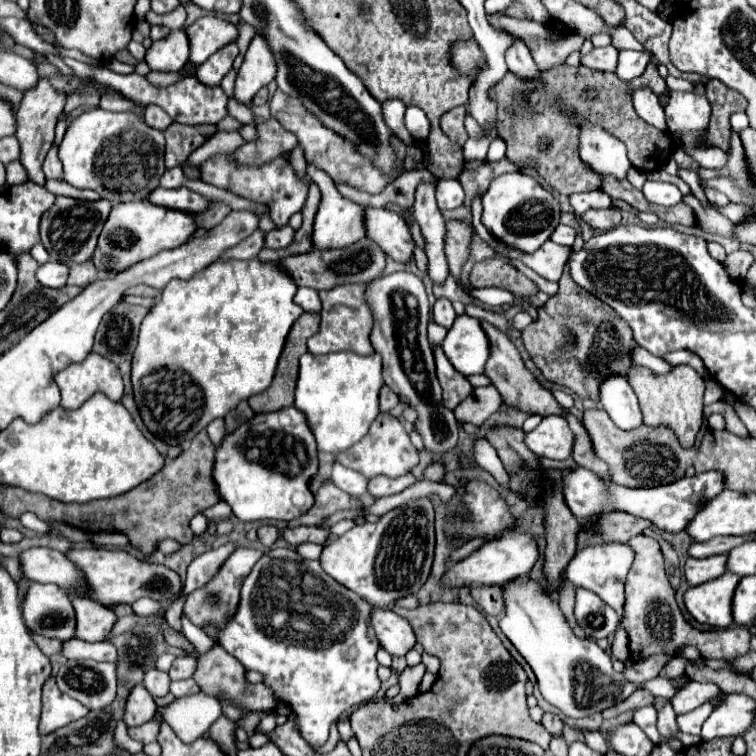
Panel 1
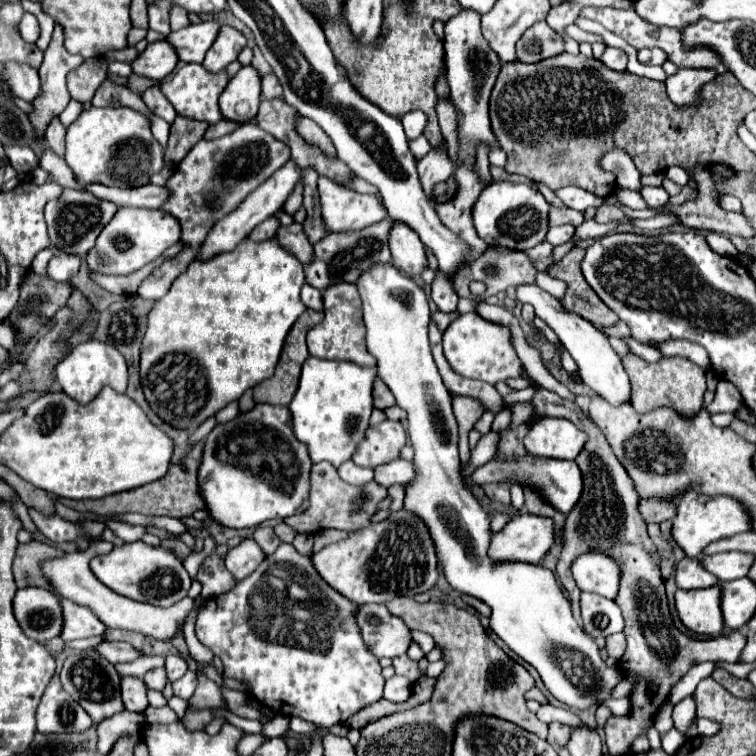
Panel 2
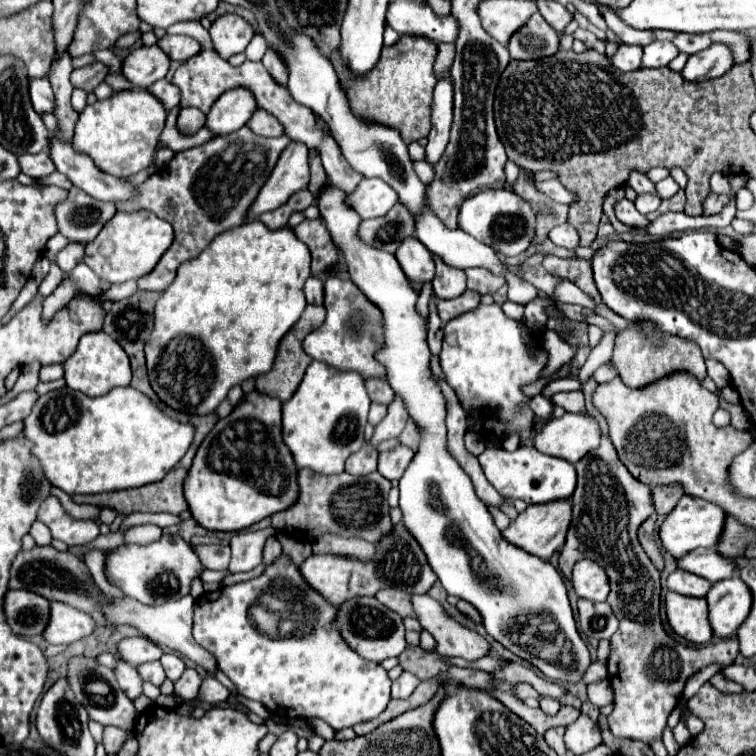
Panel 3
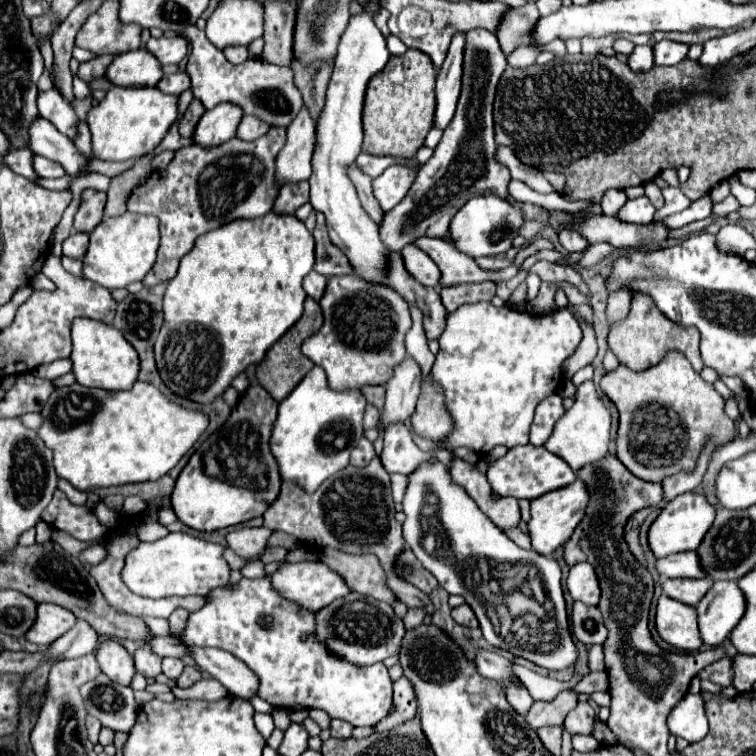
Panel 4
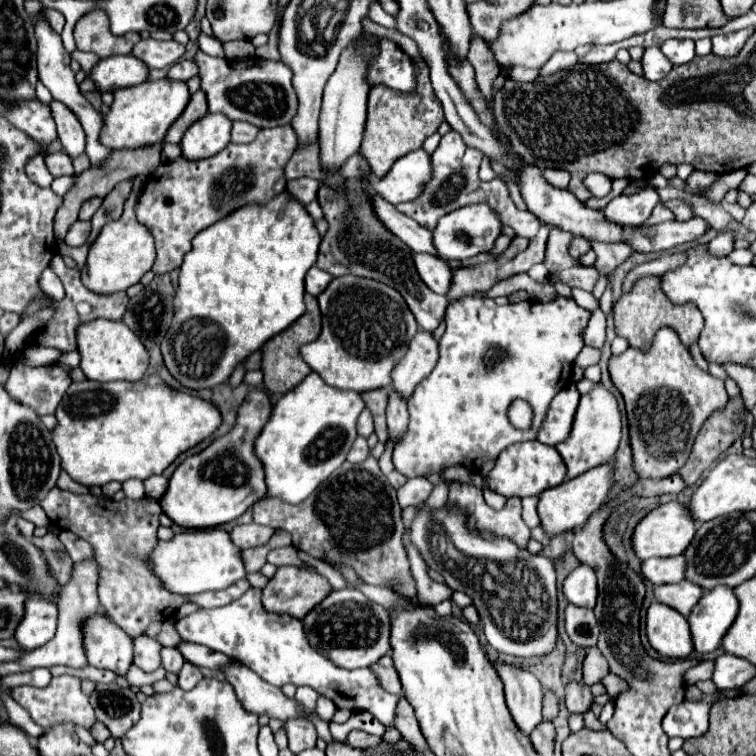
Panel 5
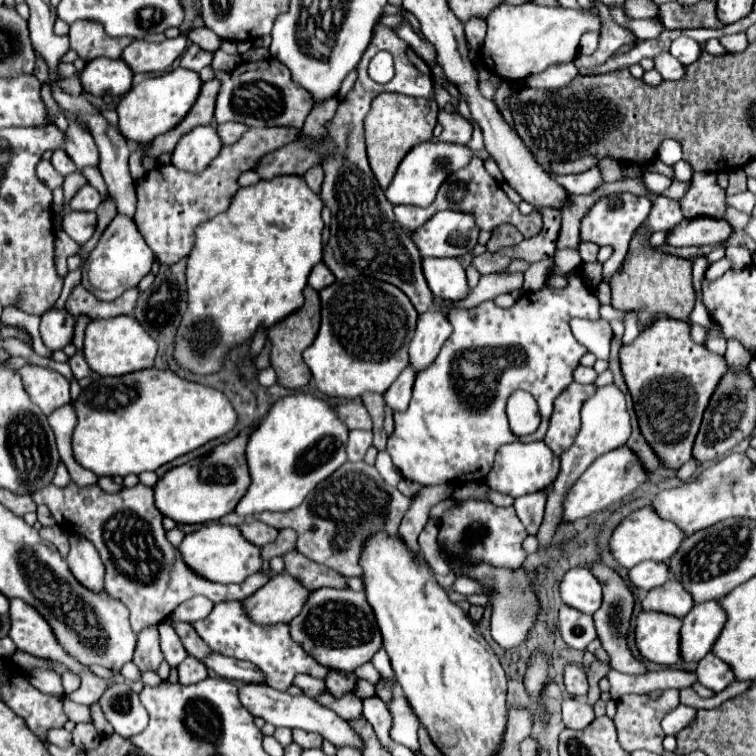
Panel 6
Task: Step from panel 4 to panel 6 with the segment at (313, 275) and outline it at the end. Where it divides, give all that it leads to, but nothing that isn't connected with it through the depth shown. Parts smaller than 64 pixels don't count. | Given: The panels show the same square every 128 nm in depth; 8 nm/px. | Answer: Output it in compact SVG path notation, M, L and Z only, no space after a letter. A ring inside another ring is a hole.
M320 262L320 264L316 264L316 266L312 268L310 278L308 278L308 284L310 284L312 288L316 288L316 290L322 290L322 288L330 286L334 280L336 280L336 278L332 276L330 268L328 268L324 262Z

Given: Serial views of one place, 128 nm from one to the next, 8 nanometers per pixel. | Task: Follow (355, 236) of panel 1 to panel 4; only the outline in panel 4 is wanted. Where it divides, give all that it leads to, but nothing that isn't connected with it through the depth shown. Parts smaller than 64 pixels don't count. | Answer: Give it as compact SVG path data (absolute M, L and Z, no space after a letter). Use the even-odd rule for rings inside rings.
M394 164L386 168L374 182L374 196L378 198L380 206L384 210L394 208L406 194L408 188L412 186L412 180L416 180L416 166L406 166L406 164Z

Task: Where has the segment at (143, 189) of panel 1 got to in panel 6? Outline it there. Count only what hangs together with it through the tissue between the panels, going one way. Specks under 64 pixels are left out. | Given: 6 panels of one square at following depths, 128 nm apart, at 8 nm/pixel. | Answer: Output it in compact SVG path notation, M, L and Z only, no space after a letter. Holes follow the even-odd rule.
M176 68L172 72L166 72L164 76L148 78L142 84L132 86L130 92L126 92L116 106L116 112L120 116L120 122L118 122L120 132L134 142L148 142L160 134L166 134L178 122L184 120L188 110L198 100L200 88L202 88L202 80L198 72L192 72L186 68Z

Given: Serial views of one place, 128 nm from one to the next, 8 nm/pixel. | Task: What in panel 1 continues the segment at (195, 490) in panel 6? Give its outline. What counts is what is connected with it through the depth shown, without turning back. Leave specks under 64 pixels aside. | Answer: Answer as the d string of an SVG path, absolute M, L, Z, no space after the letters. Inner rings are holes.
M290 406L276 412L256 414L240 428L226 432L222 444L216 448L212 480L216 480L216 492L220 492L220 498L232 508L232 514L240 522L288 522L308 512L314 504L314 496L308 484L316 470L316 440L306 426L304 414Z

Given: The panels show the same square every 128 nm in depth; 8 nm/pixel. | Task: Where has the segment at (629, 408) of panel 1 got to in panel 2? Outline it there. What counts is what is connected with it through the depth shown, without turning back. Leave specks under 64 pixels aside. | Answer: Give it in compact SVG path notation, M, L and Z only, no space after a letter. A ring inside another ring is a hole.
M520 284L520 286L516 286L516 300L522 302L522 304L532 304L534 306L536 316L540 320L544 320L556 332L556 336L562 342L562 346L568 350L568 354L580 366L582 380L596 394L604 396L614 406L630 400L630 380L628 380L628 374L626 374L626 370L622 366L620 356L612 350L612 346L608 344L608 338L602 332L598 332L588 320L582 320L582 316L578 316L574 312L568 312L560 304L560 300L556 300L554 296L550 296L548 292L544 292L536 284Z

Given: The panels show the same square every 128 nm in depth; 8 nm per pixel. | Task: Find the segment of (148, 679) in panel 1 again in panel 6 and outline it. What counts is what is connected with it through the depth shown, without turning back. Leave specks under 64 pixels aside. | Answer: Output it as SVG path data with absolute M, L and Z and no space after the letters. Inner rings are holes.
M148 626L144 628L144 632L138 632L138 644L136 644L136 652L134 652L134 664L140 670L158 670L158 666L162 664L164 654L160 650L160 642L158 642L158 628L156 626Z

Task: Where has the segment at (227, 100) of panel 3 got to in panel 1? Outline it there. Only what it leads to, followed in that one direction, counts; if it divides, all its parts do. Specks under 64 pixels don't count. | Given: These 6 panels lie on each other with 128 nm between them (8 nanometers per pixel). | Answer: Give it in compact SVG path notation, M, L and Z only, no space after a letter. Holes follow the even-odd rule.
M256 36L244 56L244 64L238 70L236 86L234 86L234 100L250 106L256 92L270 84L270 80L276 76L276 64L272 58L272 52L264 38Z

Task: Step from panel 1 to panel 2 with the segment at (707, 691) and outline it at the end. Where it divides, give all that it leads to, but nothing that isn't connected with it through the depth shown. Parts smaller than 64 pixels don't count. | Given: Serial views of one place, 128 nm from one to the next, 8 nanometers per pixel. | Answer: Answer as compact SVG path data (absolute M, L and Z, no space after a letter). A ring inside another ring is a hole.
M692 696L684 698L682 702L678 702L678 704L674 706L672 718L674 718L674 728L676 728L678 732L682 732L684 738L688 738L690 724L696 720L696 704L694 704Z

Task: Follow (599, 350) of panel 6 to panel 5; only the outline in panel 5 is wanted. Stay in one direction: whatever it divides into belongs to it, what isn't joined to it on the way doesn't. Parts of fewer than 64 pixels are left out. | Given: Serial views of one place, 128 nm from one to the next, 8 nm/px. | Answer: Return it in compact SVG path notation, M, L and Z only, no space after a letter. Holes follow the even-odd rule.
M602 310L592 312L592 318L590 318L586 330L582 332L582 336L584 336L586 346L602 350L604 340L606 340L606 316L602 314Z

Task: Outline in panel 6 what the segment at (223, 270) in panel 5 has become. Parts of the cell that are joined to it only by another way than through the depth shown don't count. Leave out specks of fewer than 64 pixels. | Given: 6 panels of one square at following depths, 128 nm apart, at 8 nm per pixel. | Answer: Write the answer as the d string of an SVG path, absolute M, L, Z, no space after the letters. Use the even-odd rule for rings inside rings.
M276 176L276 180L260 180L254 186L240 188L228 210L216 214L196 228L196 244L188 256L188 310L182 316L176 334L174 356L194 374L212 374L222 366L222 356L234 344L250 338L258 324L272 326L304 304L302 290L312 266L322 260L322 212L320 194L310 192L302 176Z

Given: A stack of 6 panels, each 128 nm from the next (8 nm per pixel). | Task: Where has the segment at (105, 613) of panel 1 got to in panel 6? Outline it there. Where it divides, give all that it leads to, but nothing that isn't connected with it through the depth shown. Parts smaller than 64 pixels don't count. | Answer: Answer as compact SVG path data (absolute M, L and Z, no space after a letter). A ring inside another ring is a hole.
M20 598L10 600L10 624L10 638L18 650L62 662L74 674L90 672L88 666L82 666L78 660L64 652L64 648L56 642L48 622L44 622L44 618Z

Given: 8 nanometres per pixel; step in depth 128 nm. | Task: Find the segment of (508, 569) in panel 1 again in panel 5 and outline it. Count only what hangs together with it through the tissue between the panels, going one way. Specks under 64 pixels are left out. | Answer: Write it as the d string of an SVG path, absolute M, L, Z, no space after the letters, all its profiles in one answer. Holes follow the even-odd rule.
M610 460L608 464L600 464L600 468L592 468L592 472L584 472L584 476L578 476L574 480L564 480L564 484L544 490L538 502L538 516L542 520L542 526L550 536L582 528L588 516L596 512L610 498L612 484L616 484L616 480L614 480L614 462Z

